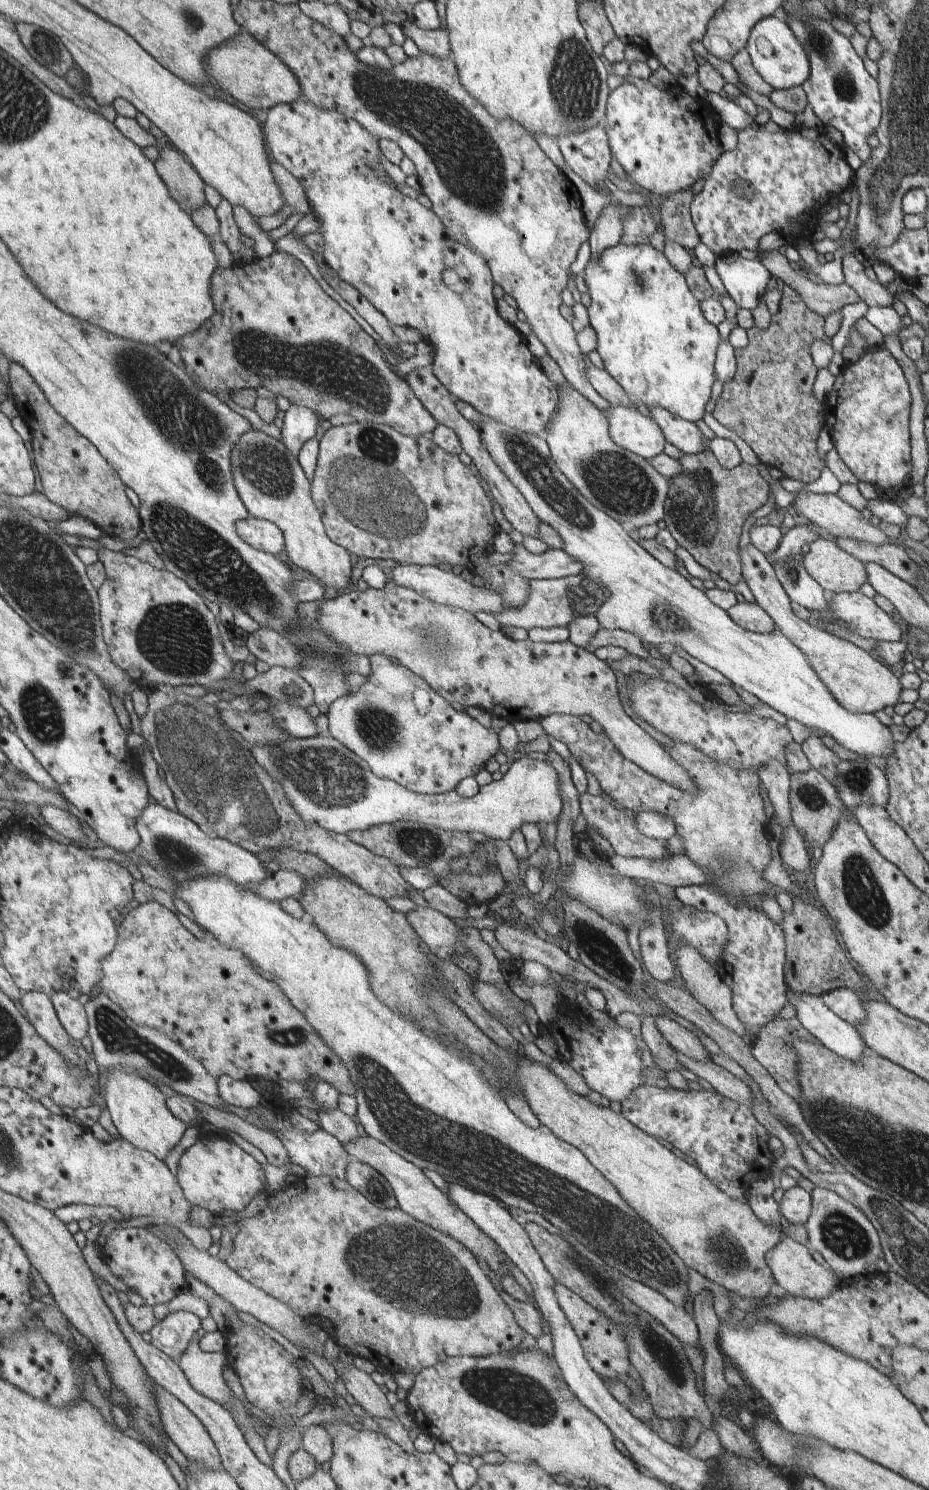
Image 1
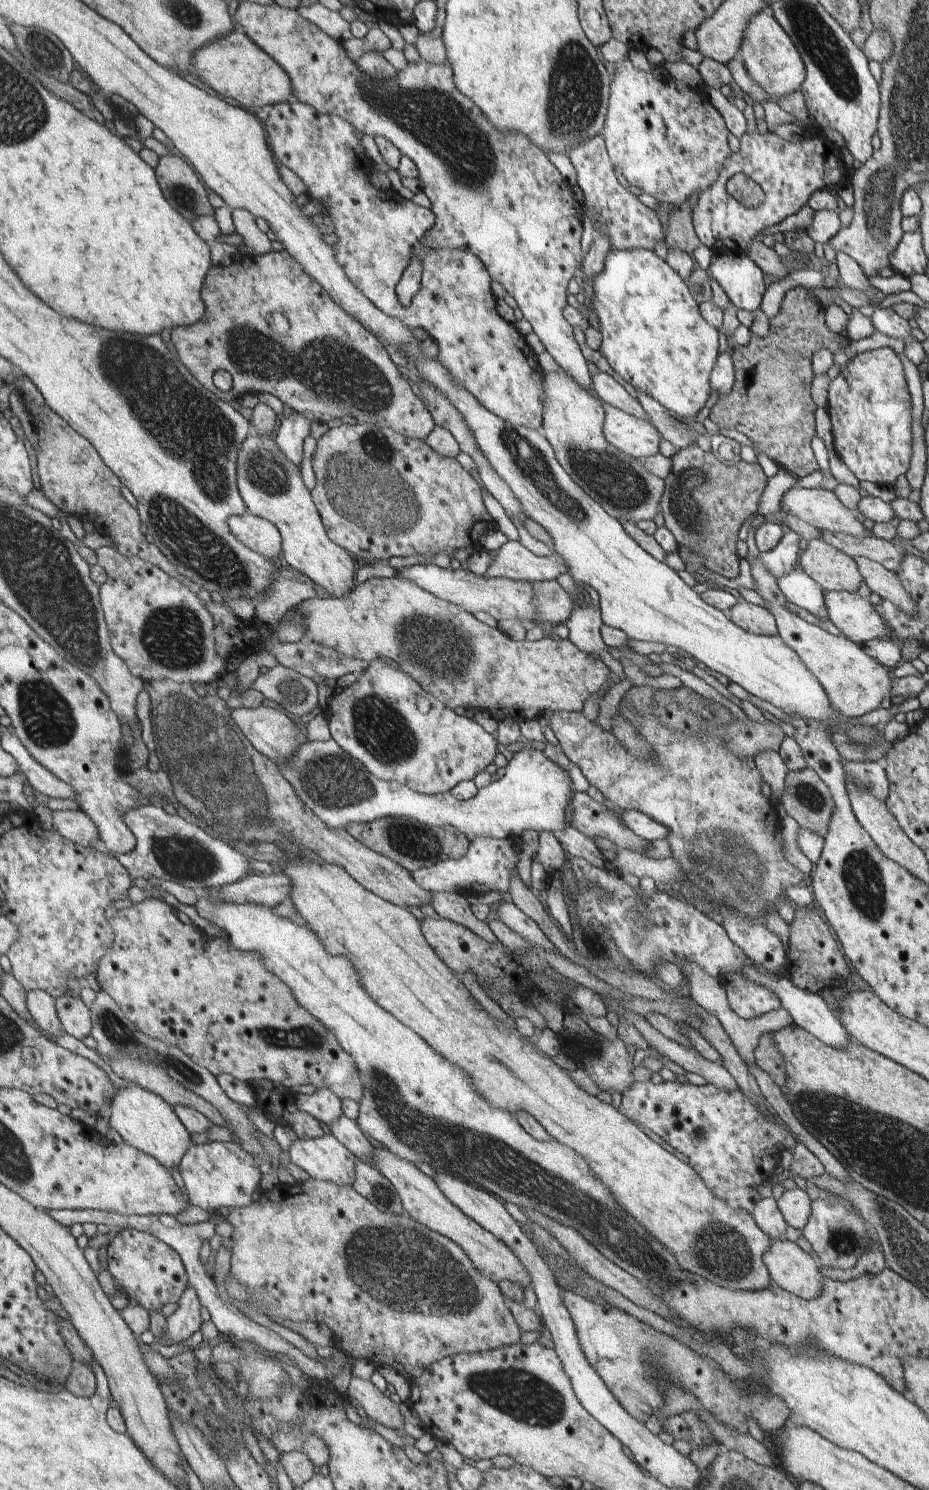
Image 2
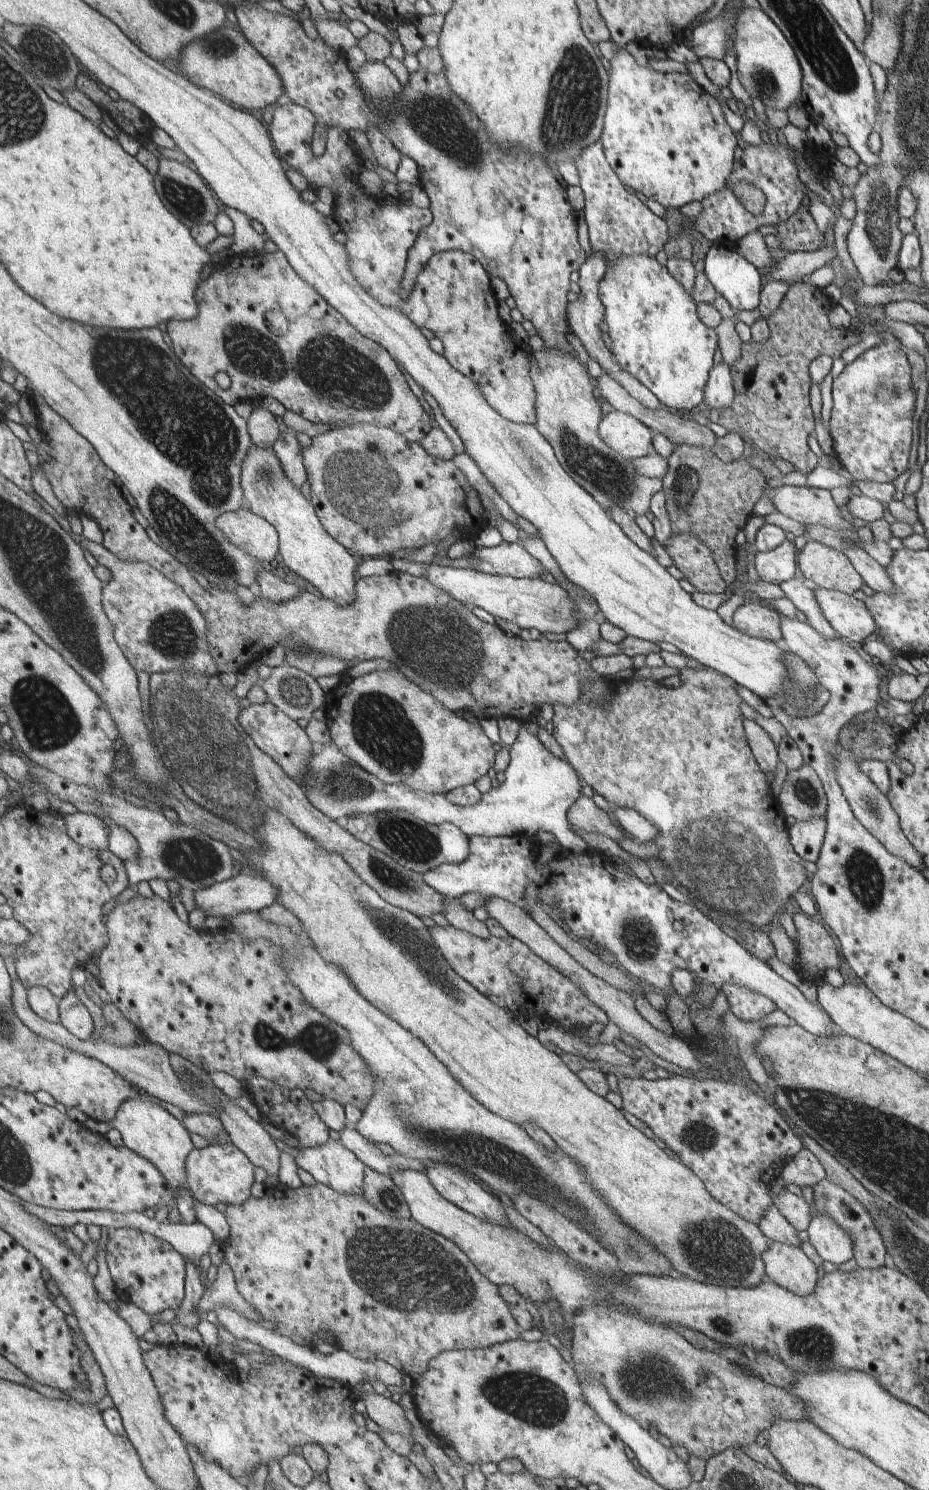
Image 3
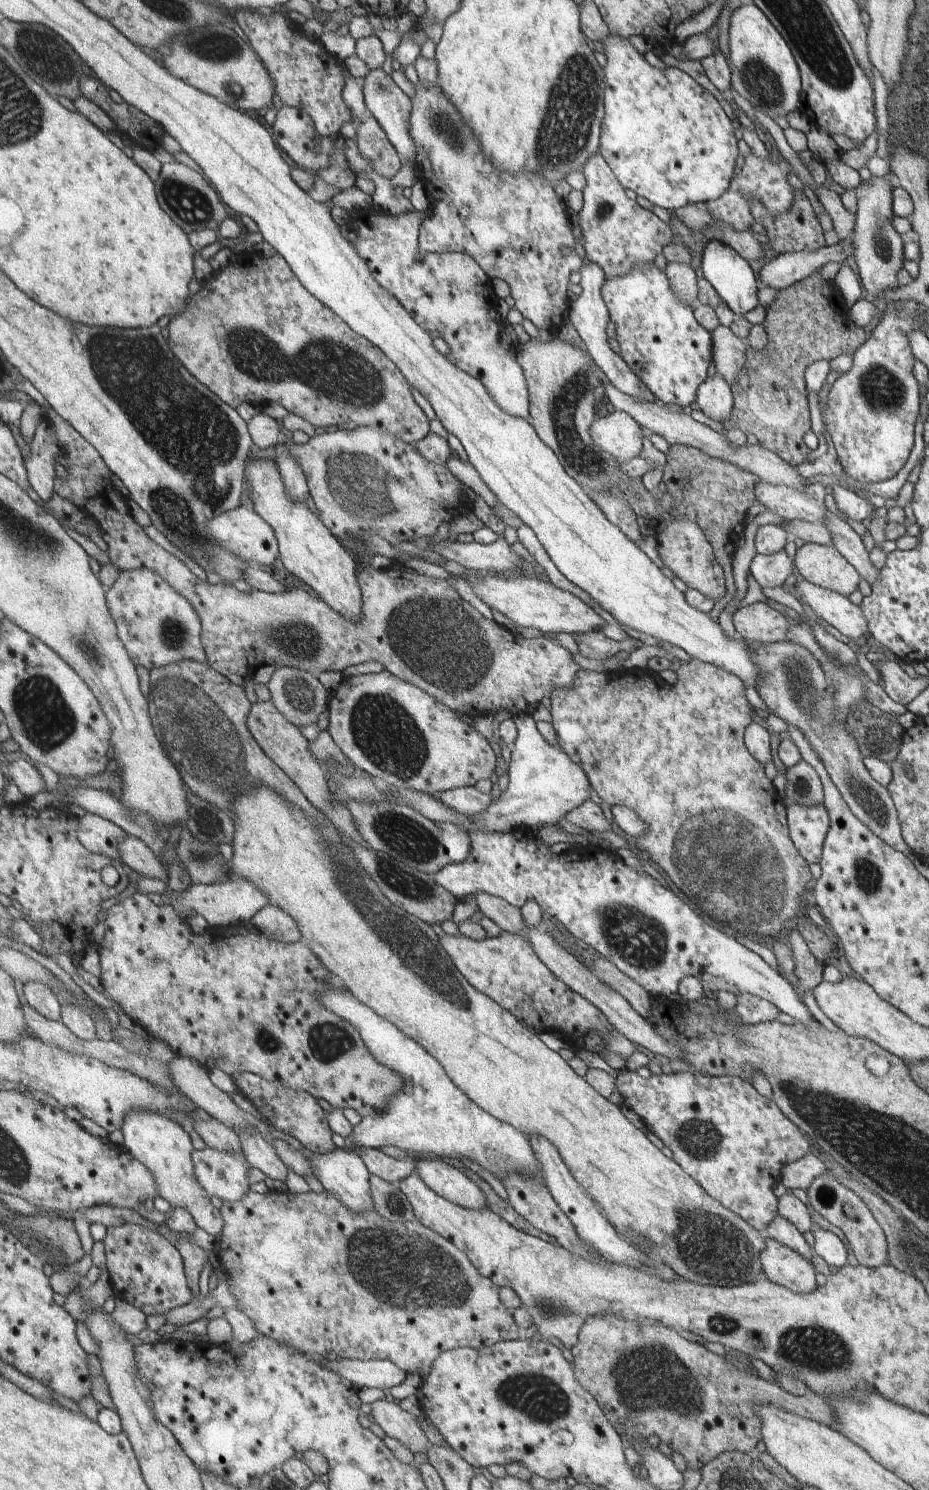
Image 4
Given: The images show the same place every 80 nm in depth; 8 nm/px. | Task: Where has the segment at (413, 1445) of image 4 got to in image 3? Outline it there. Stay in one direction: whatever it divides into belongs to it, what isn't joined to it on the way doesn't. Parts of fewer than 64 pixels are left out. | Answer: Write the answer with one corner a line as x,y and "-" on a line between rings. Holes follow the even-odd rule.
354,1384
352,1388
356,1396
360,1396
366,1406
366,1414
372,1419
382,1431
401,1434
413,1443
412,1424
406,1420
406,1414
399,1404
391,1399
385,1398
376,1392
365,1391
365,1384

